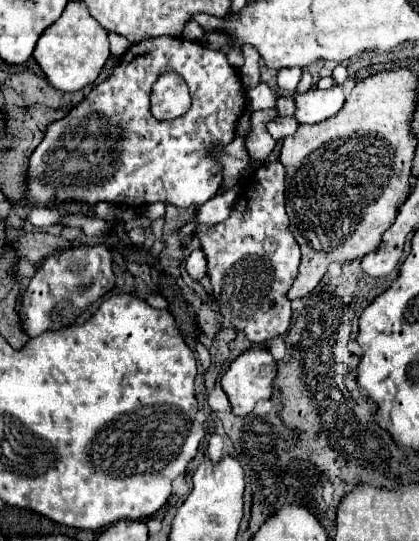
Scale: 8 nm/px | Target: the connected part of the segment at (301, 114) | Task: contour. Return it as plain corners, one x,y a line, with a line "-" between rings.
333,86
329,90
311,88
309,92
295,96
295,118
305,124
317,124
331,116
335,116
345,104
345,92
341,86

